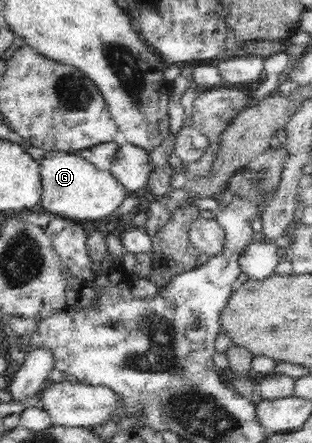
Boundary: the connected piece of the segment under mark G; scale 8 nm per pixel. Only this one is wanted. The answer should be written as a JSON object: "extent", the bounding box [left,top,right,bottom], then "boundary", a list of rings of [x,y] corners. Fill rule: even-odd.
{"extent":[39,152,130,221],"boundary":[[[49,152],[39,162],[43,195],[41,206],[45,210],[81,221],[97,221],[113,215],[130,193],[117,181],[109,171],[95,169],[85,158],[73,153]]]}

